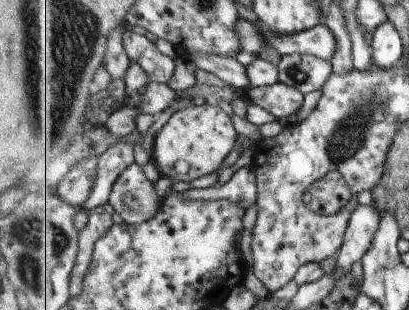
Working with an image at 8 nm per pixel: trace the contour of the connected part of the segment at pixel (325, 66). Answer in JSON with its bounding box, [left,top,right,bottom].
[278,54,334,96]

